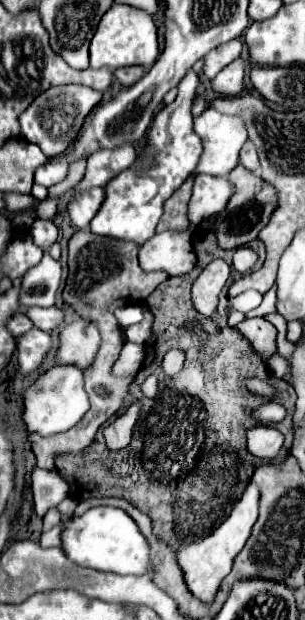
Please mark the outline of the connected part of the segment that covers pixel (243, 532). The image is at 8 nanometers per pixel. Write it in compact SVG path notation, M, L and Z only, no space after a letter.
M249 483L247 489L243 491L243 497L235 503L233 511L229 513L229 517L225 519L225 523L217 531L213 531L205 539L195 541L195 543L191 543L185 549L179 549L175 553L175 559L177 559L177 565L183 571L183 581L185 581L187 589L201 603L211 603L215 599L215 593L219 591L221 581L231 571L233 559L237 557L237 553L243 549L245 541L251 535L251 529L253 529L253 525L257 521L257 513L259 513L259 491L257 491L257 487L253 483Z

